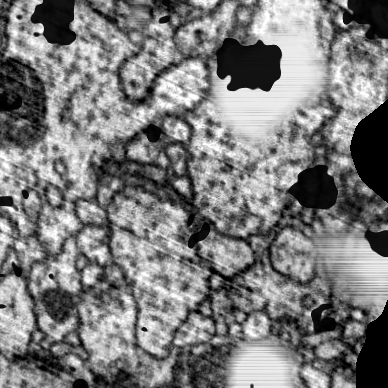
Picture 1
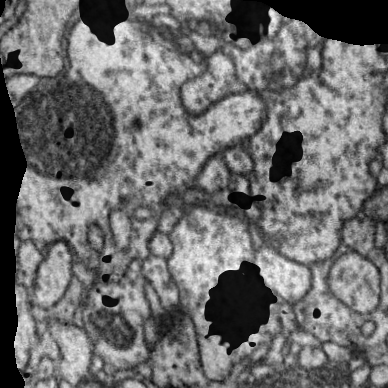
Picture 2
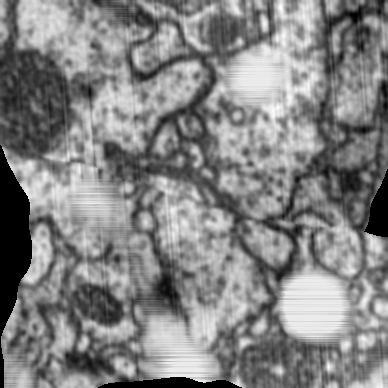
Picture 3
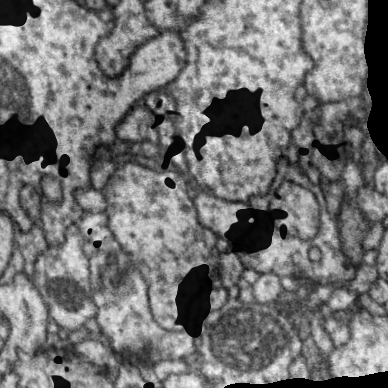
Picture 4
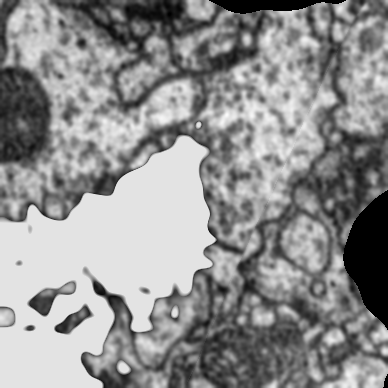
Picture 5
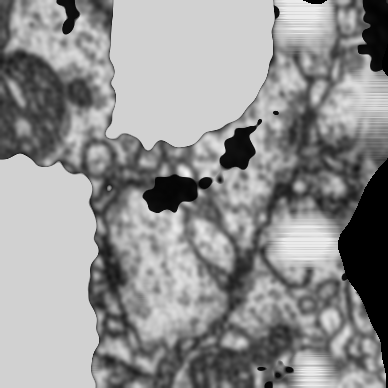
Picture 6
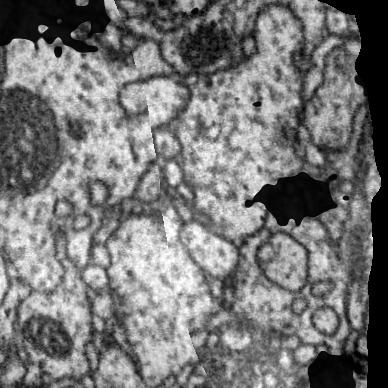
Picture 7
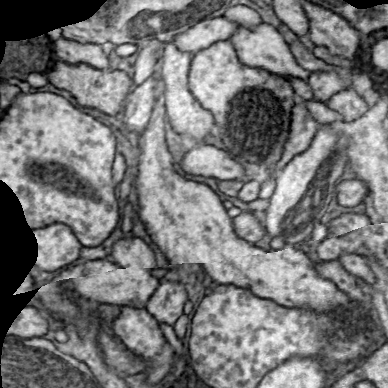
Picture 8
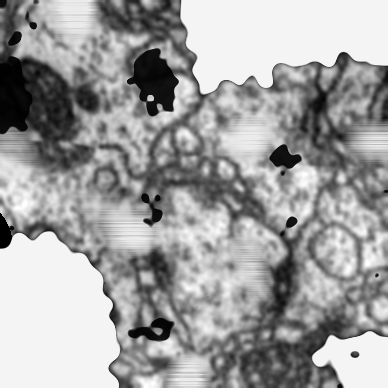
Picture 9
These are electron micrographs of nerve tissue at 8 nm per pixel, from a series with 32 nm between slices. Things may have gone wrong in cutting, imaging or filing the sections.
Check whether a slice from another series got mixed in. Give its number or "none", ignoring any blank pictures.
8

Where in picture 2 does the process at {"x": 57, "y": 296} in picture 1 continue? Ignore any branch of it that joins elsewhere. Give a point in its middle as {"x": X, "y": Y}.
{"x": 115, "y": 313}

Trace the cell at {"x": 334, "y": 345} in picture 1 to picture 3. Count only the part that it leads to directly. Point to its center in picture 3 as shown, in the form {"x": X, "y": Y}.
{"x": 366, "y": 341}

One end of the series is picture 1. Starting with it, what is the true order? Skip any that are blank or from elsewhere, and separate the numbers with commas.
1, 4, 5, 2, 3, 7, 9, 6

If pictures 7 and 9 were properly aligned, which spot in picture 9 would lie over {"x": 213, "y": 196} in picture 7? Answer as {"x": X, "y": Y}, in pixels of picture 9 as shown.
{"x": 264, "y": 189}

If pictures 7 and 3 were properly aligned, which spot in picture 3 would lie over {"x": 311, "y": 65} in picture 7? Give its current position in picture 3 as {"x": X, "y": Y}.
{"x": 331, "y": 43}

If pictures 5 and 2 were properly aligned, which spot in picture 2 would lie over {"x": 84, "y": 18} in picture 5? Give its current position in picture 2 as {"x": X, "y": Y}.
{"x": 148, "y": 33}

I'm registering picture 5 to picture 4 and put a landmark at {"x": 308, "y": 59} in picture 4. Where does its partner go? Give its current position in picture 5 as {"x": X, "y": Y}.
{"x": 341, "y": 94}

